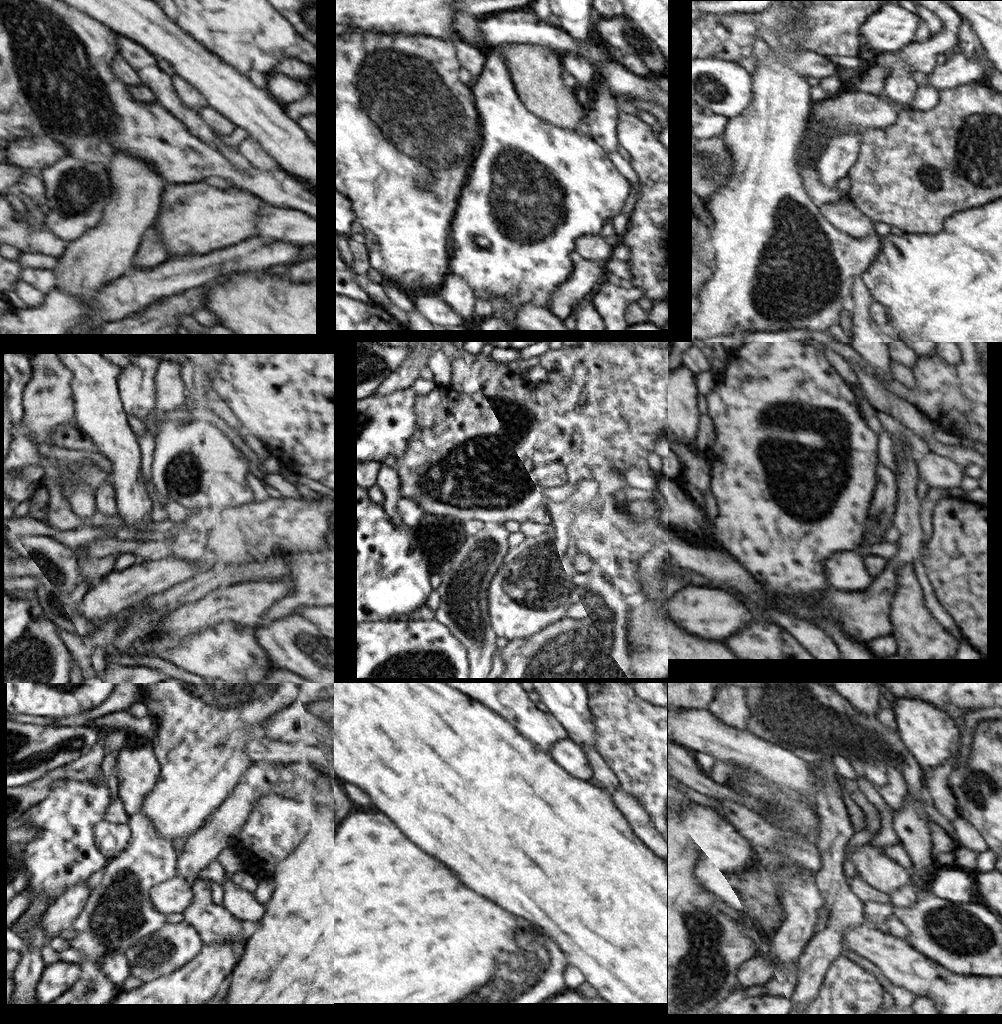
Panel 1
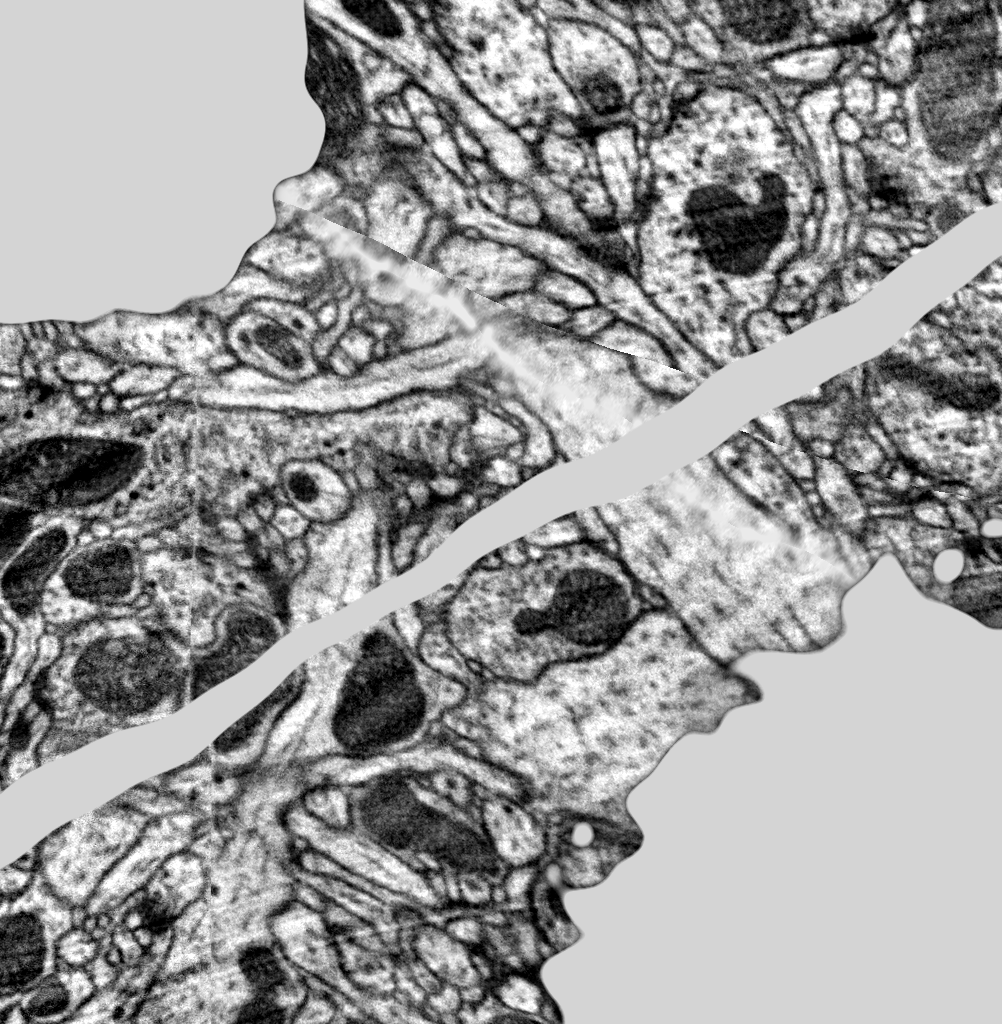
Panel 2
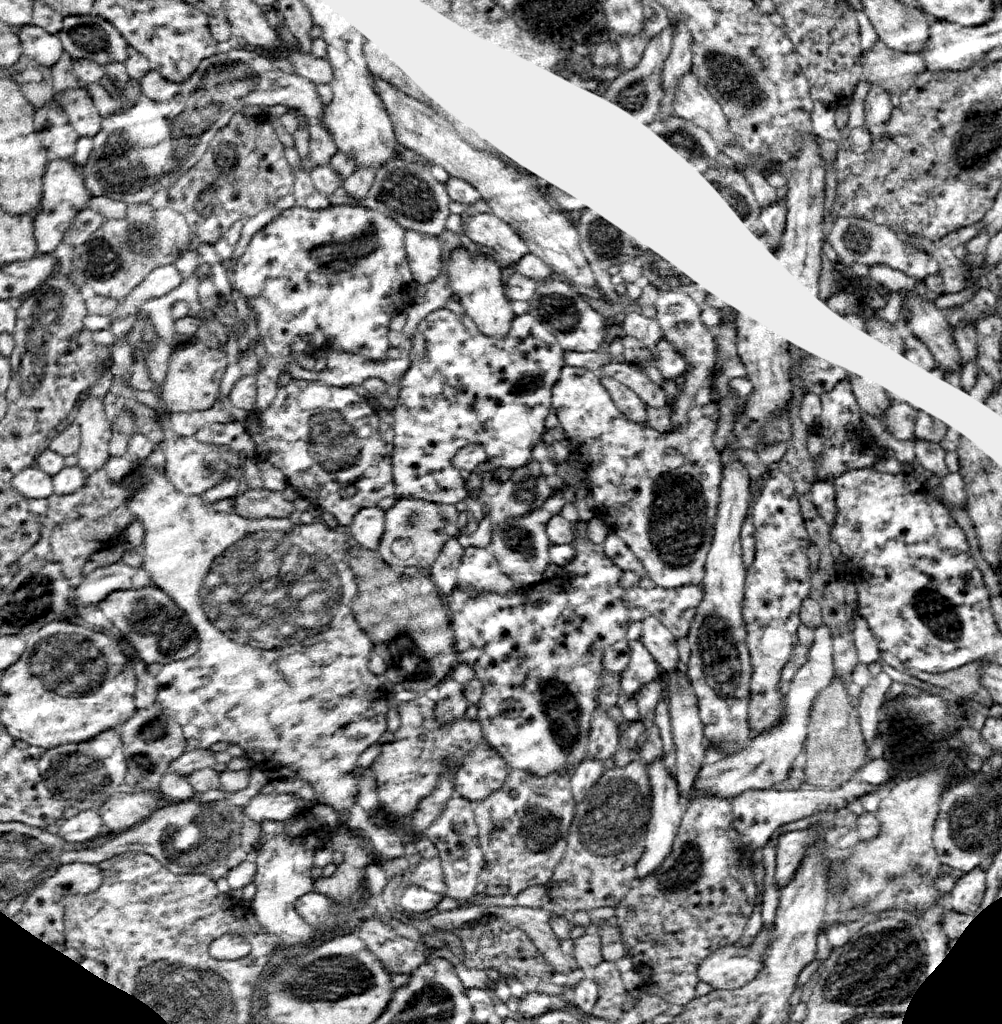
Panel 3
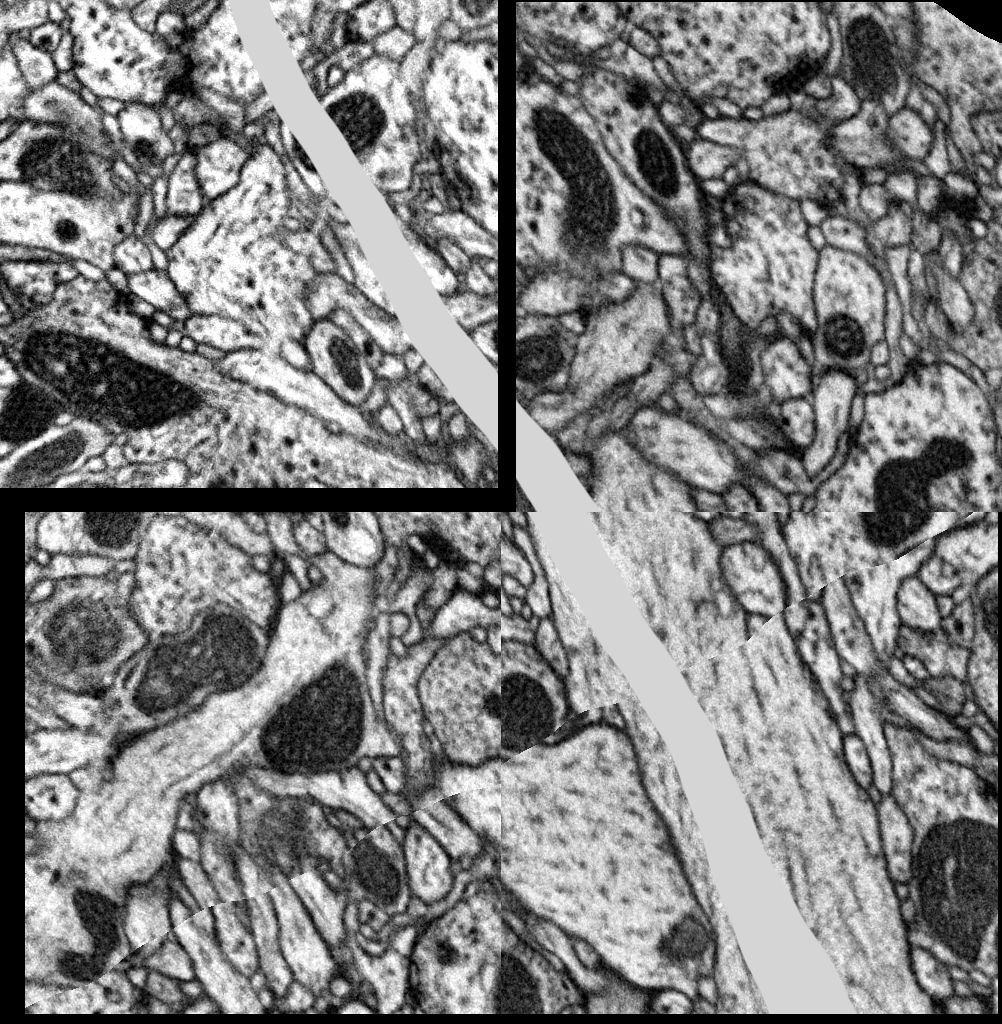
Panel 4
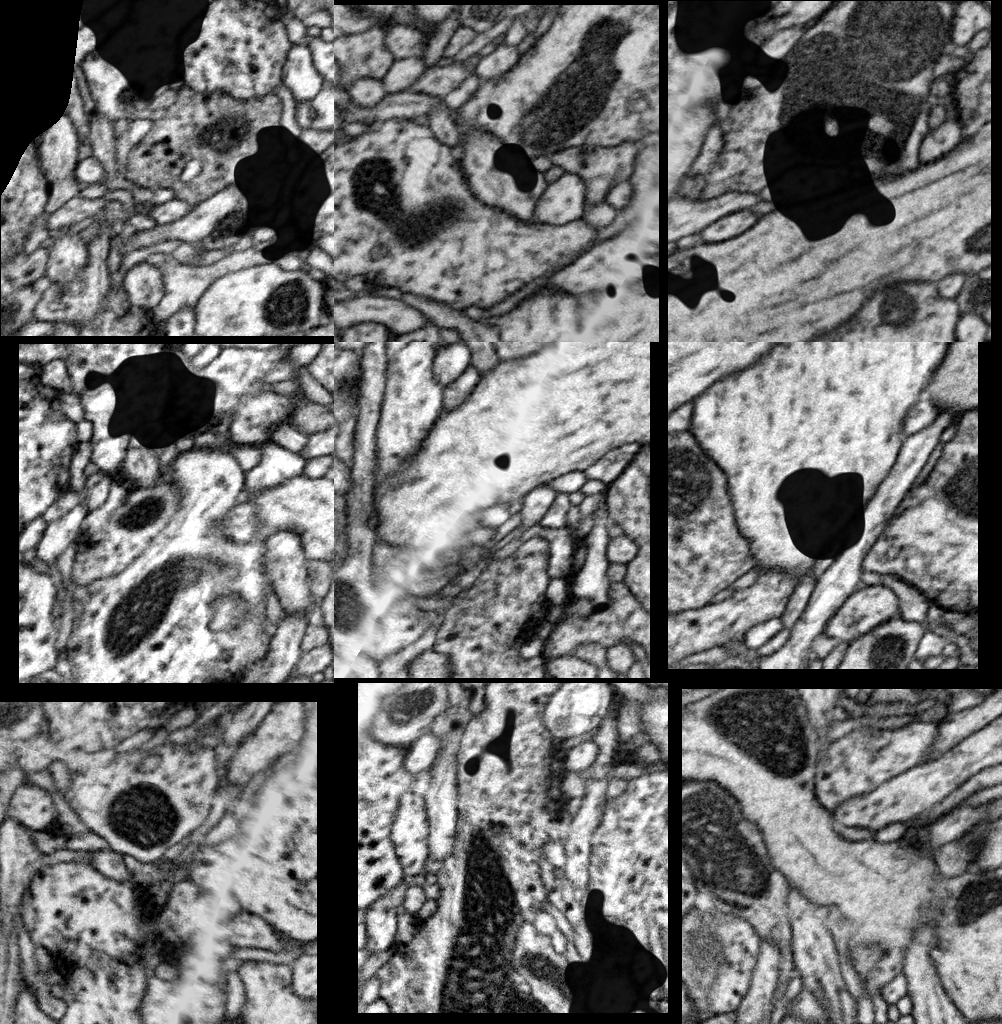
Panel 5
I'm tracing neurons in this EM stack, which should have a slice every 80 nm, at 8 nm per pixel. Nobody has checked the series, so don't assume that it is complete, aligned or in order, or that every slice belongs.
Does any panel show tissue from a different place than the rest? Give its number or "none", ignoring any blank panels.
3

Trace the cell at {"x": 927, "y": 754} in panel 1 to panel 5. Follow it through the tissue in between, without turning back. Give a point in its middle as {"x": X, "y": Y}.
{"x": 874, "y": 603}

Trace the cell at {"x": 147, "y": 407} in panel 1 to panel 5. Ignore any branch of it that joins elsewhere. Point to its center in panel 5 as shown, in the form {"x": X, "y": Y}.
{"x": 30, "y": 804}

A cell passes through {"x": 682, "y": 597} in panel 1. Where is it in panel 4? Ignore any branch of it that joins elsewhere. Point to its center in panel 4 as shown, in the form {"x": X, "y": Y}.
{"x": 759, "y": 585}

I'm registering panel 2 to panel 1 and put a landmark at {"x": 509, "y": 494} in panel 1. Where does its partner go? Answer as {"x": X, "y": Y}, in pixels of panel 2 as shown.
{"x": 84, "y": 494}

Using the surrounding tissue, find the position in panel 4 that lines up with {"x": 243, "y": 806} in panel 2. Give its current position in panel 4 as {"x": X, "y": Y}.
{"x": 138, "y": 761}

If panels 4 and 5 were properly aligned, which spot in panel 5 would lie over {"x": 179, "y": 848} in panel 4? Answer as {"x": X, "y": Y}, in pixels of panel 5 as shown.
{"x": 900, "y": 834}

